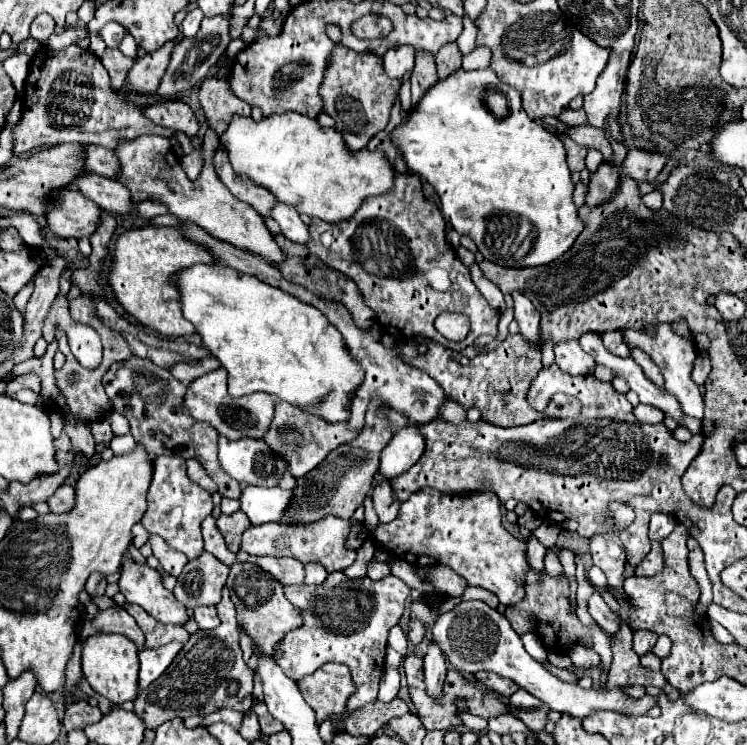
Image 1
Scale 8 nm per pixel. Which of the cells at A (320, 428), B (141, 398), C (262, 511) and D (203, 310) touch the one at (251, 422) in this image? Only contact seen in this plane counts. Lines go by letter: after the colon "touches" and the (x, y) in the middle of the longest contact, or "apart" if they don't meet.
A: touches (271, 421)
B: touches (195, 418)
C: apart
D: touches (244, 394)

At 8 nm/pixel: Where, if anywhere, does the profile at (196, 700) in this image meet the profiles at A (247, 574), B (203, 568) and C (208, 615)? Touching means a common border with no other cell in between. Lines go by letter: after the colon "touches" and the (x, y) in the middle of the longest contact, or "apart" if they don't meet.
A: touches (233, 604)
B: touches (220, 597)
C: touches (216, 626)

